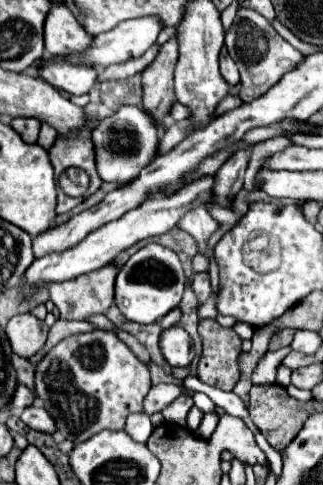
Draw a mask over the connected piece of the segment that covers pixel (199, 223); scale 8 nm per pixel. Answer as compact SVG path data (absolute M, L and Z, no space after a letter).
M200 206L196 210L190 210L180 222L178 226L188 232L198 246L198 252L206 256L206 248L208 248L208 240L210 236L220 228L220 224L206 212L206 206Z

